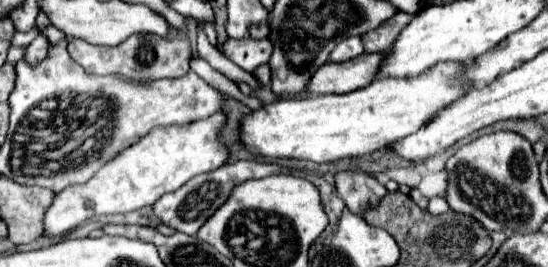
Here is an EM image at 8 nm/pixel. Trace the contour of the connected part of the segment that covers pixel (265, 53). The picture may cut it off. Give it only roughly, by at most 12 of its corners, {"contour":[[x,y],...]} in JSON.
{"contour":[[268,38],[228,40],[224,54],[252,72],[272,56]]}

